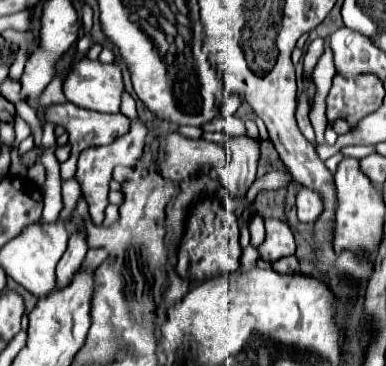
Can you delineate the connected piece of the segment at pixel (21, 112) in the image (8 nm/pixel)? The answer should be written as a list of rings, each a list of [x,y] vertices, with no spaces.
[[[17,103],[17,115],[29,123],[31,133],[33,133],[33,137],[35,137],[35,143],[39,145],[39,143],[41,143],[41,131],[43,131],[43,127],[39,125],[39,119],[37,119],[35,111],[33,111],[29,105],[25,105],[25,103],[21,103],[21,105]]]

